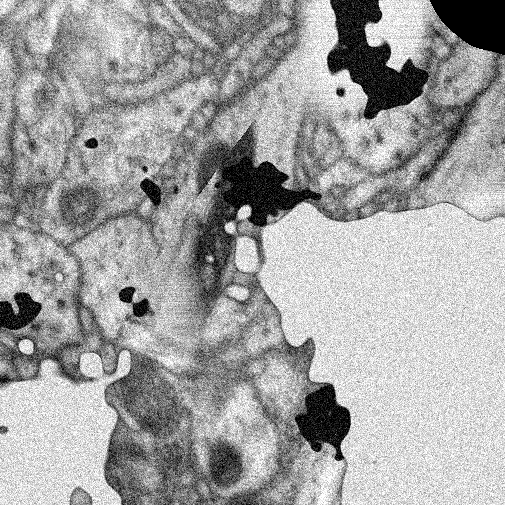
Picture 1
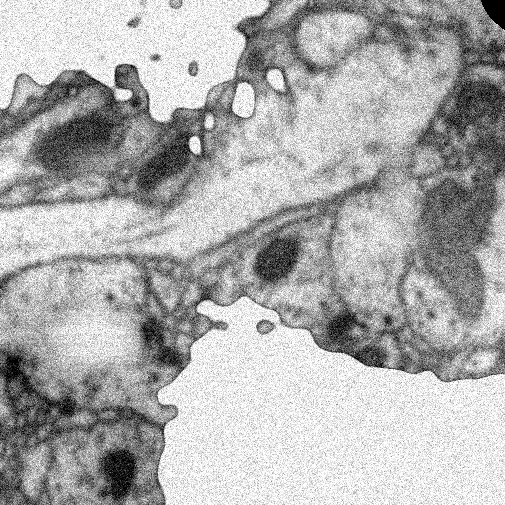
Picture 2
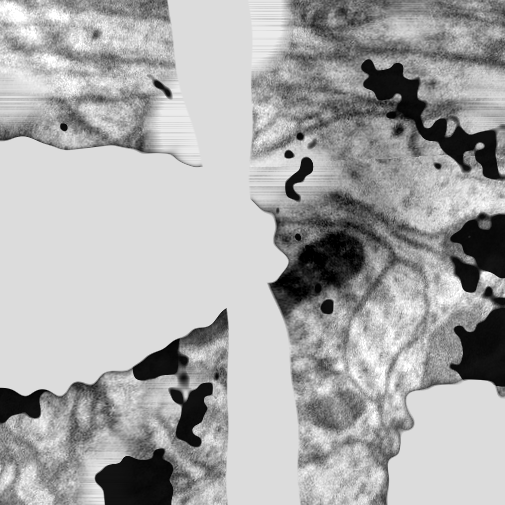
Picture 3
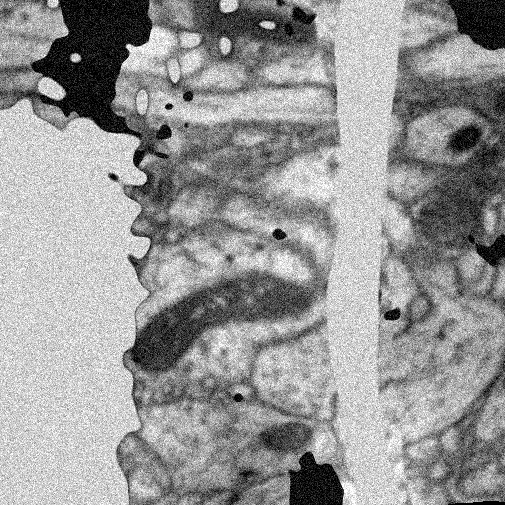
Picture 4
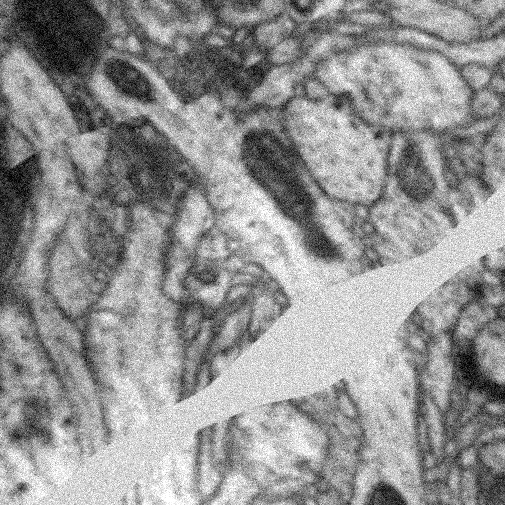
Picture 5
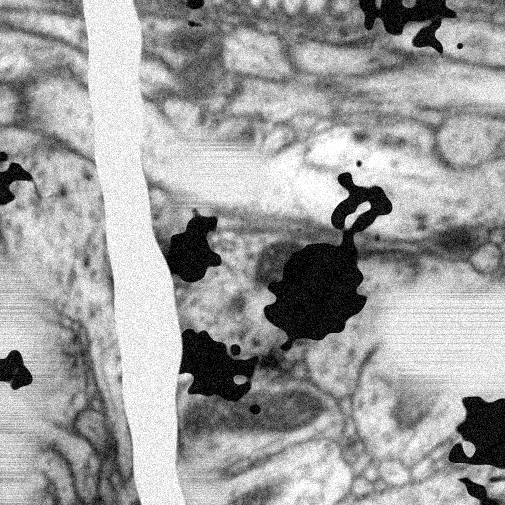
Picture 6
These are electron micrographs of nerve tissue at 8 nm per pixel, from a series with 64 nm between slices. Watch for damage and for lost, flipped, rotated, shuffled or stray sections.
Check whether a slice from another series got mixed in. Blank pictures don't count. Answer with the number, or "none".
none

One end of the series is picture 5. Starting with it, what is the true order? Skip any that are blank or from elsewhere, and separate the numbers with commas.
5, 1, 4, 3, 6, 2

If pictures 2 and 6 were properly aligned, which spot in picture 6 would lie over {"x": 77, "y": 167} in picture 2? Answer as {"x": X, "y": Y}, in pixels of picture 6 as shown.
{"x": 191, "y": 87}

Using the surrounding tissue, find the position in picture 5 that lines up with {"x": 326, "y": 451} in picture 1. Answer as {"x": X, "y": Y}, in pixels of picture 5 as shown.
{"x": 60, "y": 124}

